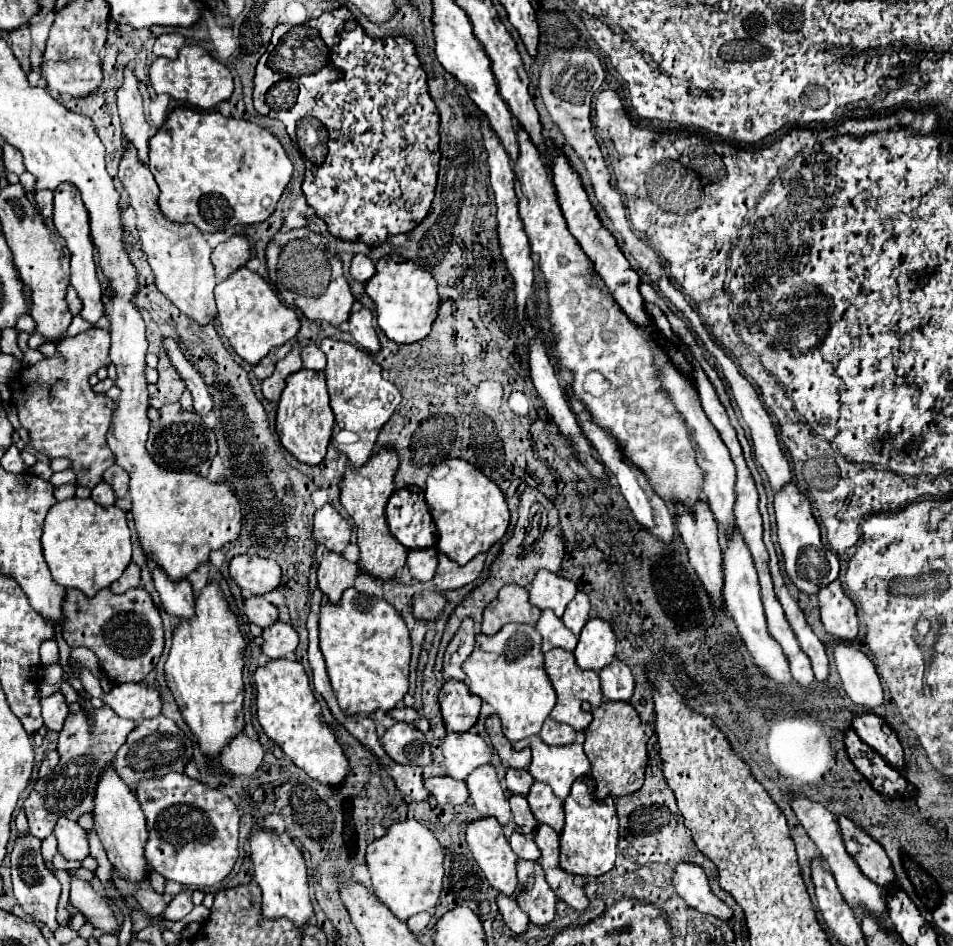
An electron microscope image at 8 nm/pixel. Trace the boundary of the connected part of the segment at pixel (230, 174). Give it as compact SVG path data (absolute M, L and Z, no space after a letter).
M176 107L150 139L148 167L160 187L158 205L162 213L170 221L192 223L202 229L202 233L230 231L236 225L266 221L292 177L292 163L280 141L270 131L244 119L224 117L218 111L198 111L190 107Z

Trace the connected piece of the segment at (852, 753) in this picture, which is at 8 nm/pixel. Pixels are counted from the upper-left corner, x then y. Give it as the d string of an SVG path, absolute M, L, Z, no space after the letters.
M852 727L846 729L844 741L846 741L844 745L848 749L848 757L852 757L852 763L860 773L864 773L864 761L884 761L874 749L870 749L864 741L860 741L860 737L856 737Z

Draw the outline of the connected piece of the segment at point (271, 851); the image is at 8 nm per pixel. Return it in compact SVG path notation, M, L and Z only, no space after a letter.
M256 829L250 833L250 853L254 859L254 881L262 889L262 915L268 919L286 917L298 929L314 917L310 895L306 863L300 849L292 843L288 833L274 833L266 829Z

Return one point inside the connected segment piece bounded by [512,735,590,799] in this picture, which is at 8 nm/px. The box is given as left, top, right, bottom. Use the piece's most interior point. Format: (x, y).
(559, 767)

